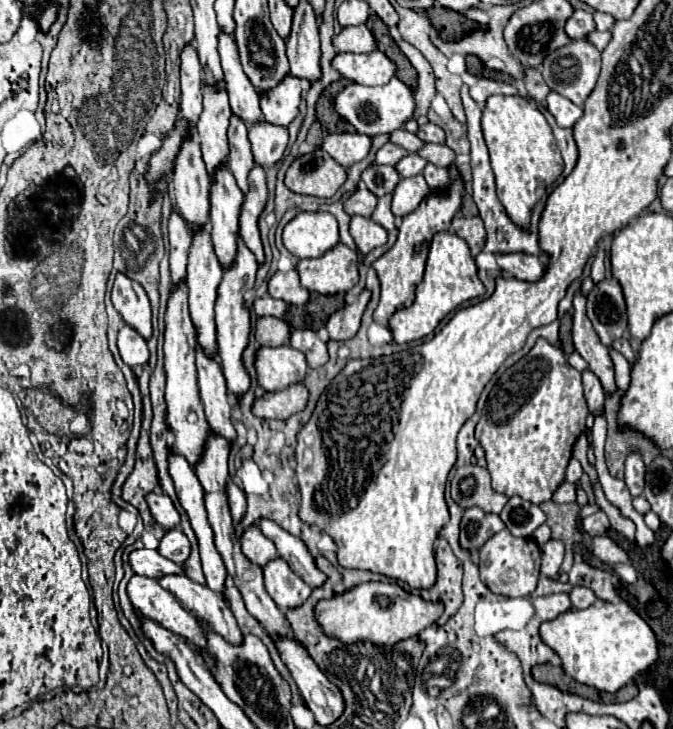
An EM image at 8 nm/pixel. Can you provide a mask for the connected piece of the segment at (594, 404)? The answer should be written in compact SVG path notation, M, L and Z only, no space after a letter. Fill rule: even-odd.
M583 371L583 389L585 389L585 399L589 405L591 413L597 413L603 409L605 397L603 397L603 387L601 381L597 379L597 375L593 371Z

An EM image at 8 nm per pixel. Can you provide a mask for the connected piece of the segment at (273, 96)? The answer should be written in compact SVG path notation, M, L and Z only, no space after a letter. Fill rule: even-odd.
M287 73L277 87L271 87L261 93L261 111L265 121L289 125L301 101L301 79Z

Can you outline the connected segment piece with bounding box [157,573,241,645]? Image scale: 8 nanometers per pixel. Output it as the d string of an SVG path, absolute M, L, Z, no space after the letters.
M185 573L163 575L157 581L163 589L171 591L183 607L207 621L213 627L213 631L223 635L229 643L241 643L241 631L221 593L211 591L207 585L195 583Z

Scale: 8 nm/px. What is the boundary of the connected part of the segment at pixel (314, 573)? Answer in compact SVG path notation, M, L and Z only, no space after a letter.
M259 519L257 525L263 531L263 535L267 535L275 543L279 555L289 563L289 567L309 587L319 587L319 585L325 583L325 575L315 567L315 563L313 563L313 559L311 559L311 555L309 555L309 551L305 547L305 543L299 537L287 533L285 529L281 529L271 519Z

